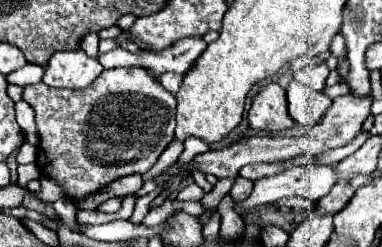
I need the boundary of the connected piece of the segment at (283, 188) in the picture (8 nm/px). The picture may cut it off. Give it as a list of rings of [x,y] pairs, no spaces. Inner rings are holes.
[[[294,166],[282,174],[256,180],[252,194],[246,200],[238,202],[238,206],[258,208],[266,202],[276,202],[288,196],[300,196],[310,202],[318,202],[332,190],[334,182],[334,166]]]

